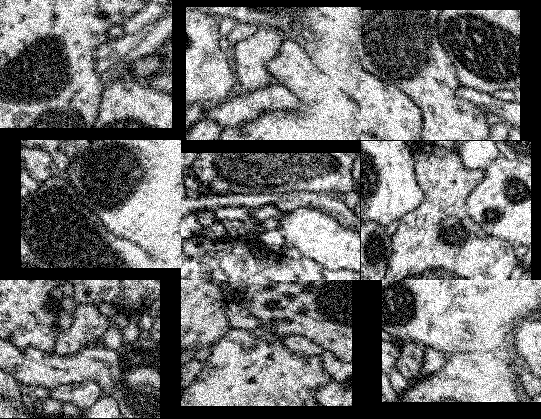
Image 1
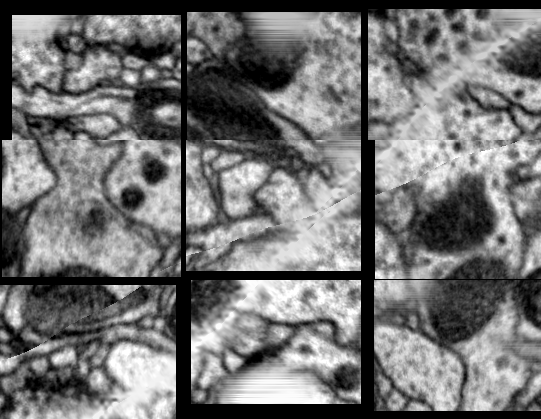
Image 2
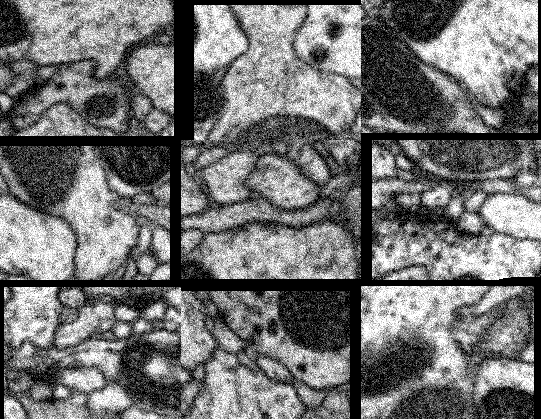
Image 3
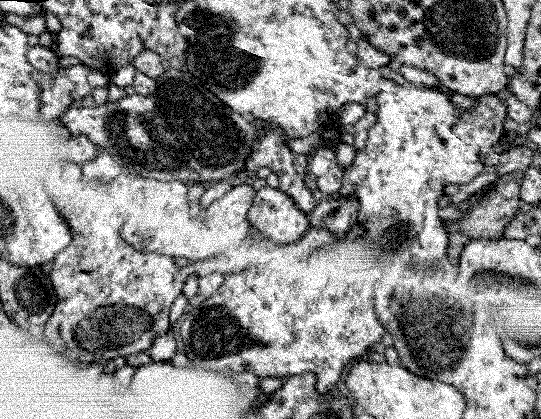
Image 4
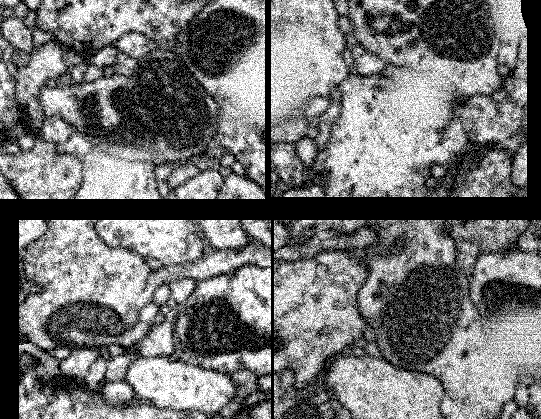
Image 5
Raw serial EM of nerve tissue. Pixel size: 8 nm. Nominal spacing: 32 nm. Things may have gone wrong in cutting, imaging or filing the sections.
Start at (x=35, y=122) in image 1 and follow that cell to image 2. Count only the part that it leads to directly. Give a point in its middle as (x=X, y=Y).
(x=459, y=168)

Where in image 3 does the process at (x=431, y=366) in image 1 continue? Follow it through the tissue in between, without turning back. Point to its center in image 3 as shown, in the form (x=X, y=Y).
(x=44, y=73)

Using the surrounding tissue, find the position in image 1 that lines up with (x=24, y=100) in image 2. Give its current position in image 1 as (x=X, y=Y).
(x=17, y=363)

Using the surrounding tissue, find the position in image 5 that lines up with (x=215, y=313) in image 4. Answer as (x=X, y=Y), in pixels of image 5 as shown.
(x=213, y=310)

